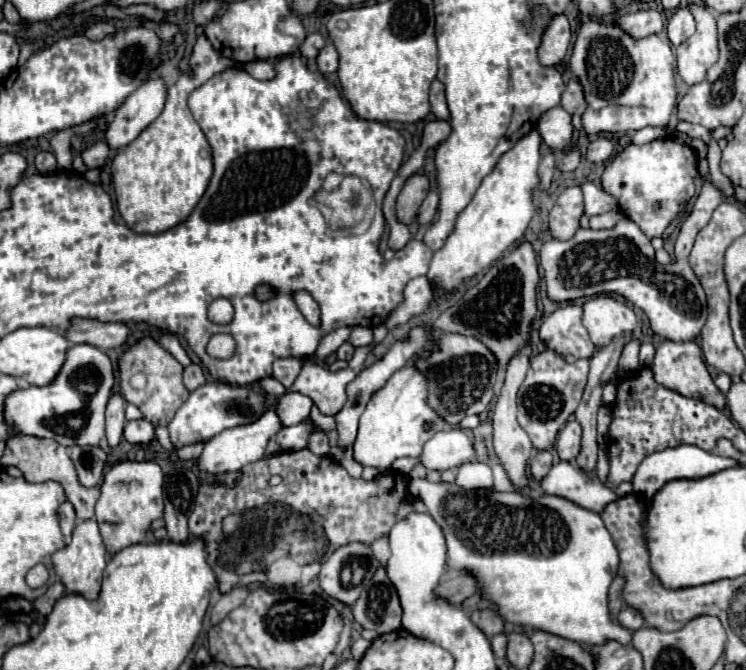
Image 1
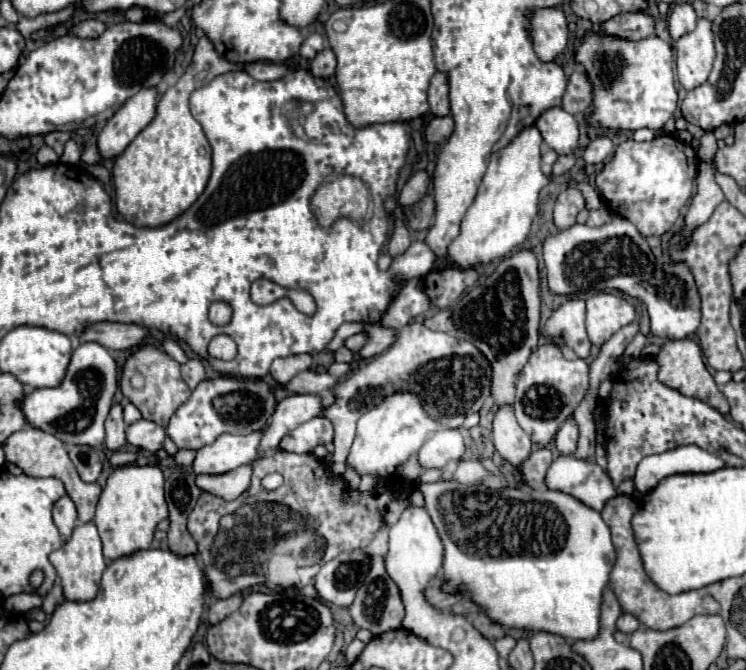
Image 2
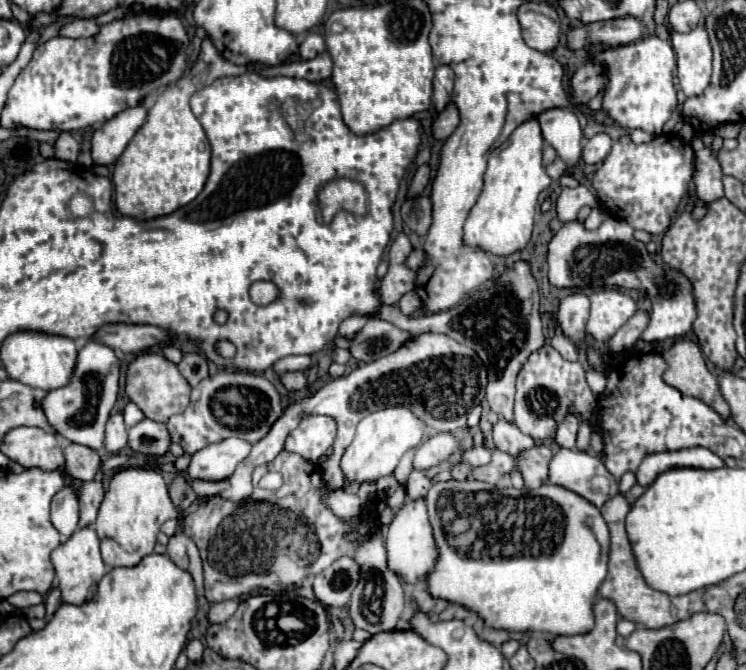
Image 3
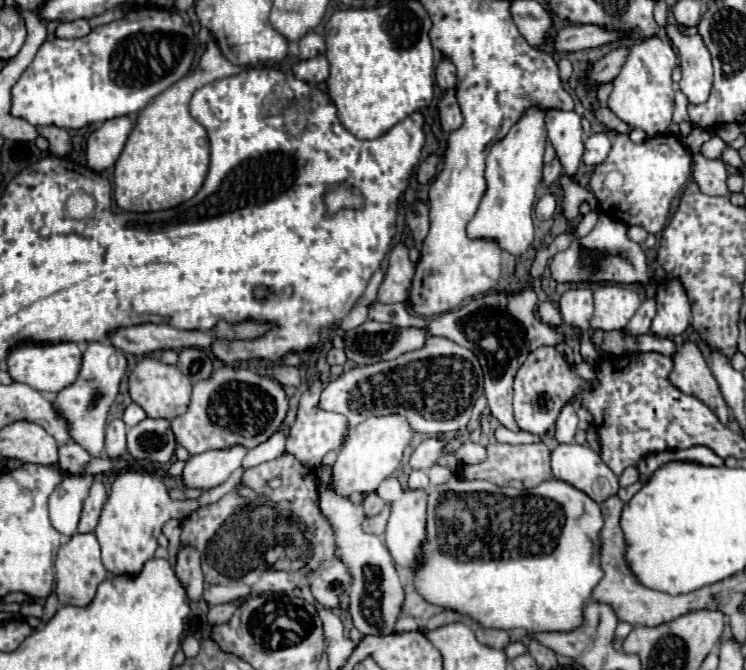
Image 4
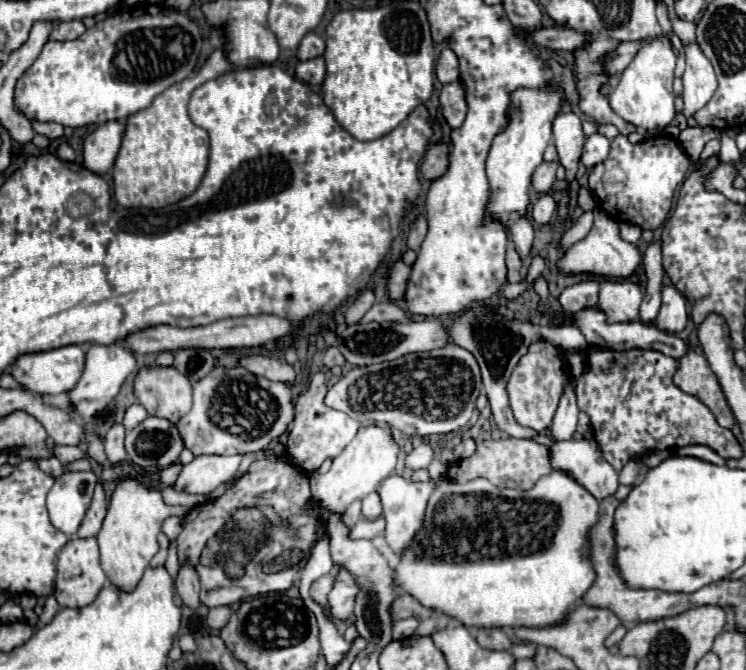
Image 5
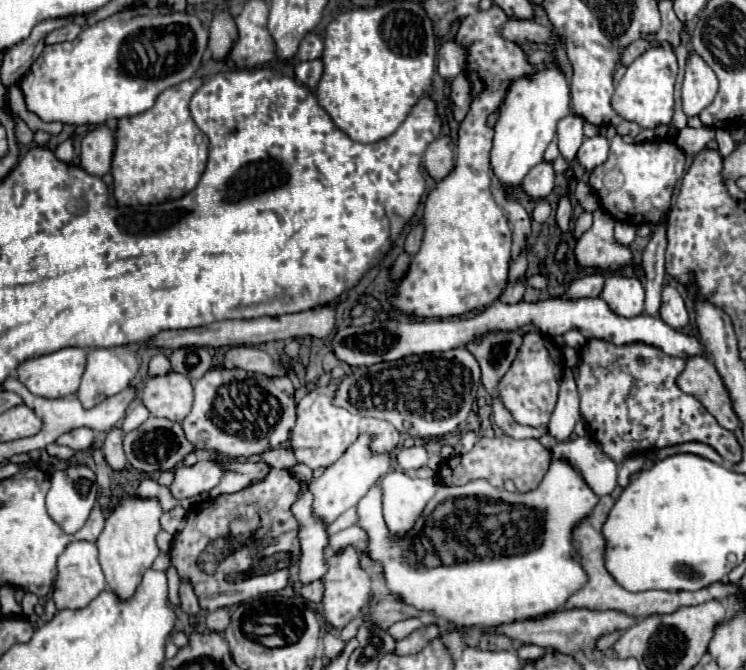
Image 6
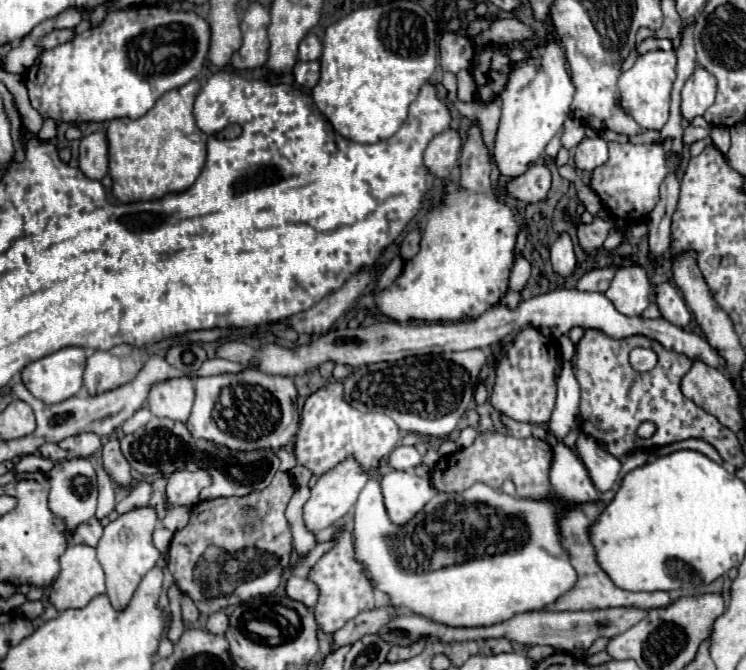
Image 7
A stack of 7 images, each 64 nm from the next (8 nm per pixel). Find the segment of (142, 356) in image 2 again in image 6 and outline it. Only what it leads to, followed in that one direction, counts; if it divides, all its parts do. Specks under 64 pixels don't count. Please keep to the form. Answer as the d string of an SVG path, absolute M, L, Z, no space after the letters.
M178 372L148 376L142 388L142 404L150 414L182 422L192 408L192 384Z

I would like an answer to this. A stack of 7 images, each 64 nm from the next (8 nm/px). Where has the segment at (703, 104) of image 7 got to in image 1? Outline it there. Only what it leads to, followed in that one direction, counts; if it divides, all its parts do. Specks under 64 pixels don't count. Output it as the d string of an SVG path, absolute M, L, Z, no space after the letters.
M690 4L688 10L696 20L696 32L676 48L678 74L692 86L706 78L706 70L718 60L718 28L708 8Z

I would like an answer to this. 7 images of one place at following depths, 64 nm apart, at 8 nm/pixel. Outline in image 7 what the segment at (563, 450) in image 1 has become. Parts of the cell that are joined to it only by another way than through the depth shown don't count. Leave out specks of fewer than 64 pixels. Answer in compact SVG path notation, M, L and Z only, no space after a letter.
M564 362L560 376L558 376L556 406L554 406L552 418L548 422L550 432L558 440L562 440L578 424L578 412L580 412L580 386L574 378L572 364Z

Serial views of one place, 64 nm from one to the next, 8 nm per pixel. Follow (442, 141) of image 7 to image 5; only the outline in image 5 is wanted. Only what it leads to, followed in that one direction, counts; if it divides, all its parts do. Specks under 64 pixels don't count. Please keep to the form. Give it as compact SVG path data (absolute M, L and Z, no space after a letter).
M444 144L432 146L420 166L420 174L424 180L436 180L446 172L448 166L448 148Z

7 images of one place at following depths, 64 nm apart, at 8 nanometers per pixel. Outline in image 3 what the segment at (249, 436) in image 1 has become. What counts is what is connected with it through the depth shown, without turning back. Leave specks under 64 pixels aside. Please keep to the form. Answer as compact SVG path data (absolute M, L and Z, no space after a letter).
M240 438L220 440L220 444L208 444L208 448L202 448L192 456L186 472L190 474L190 478L224 480L248 456L250 450L252 444Z

